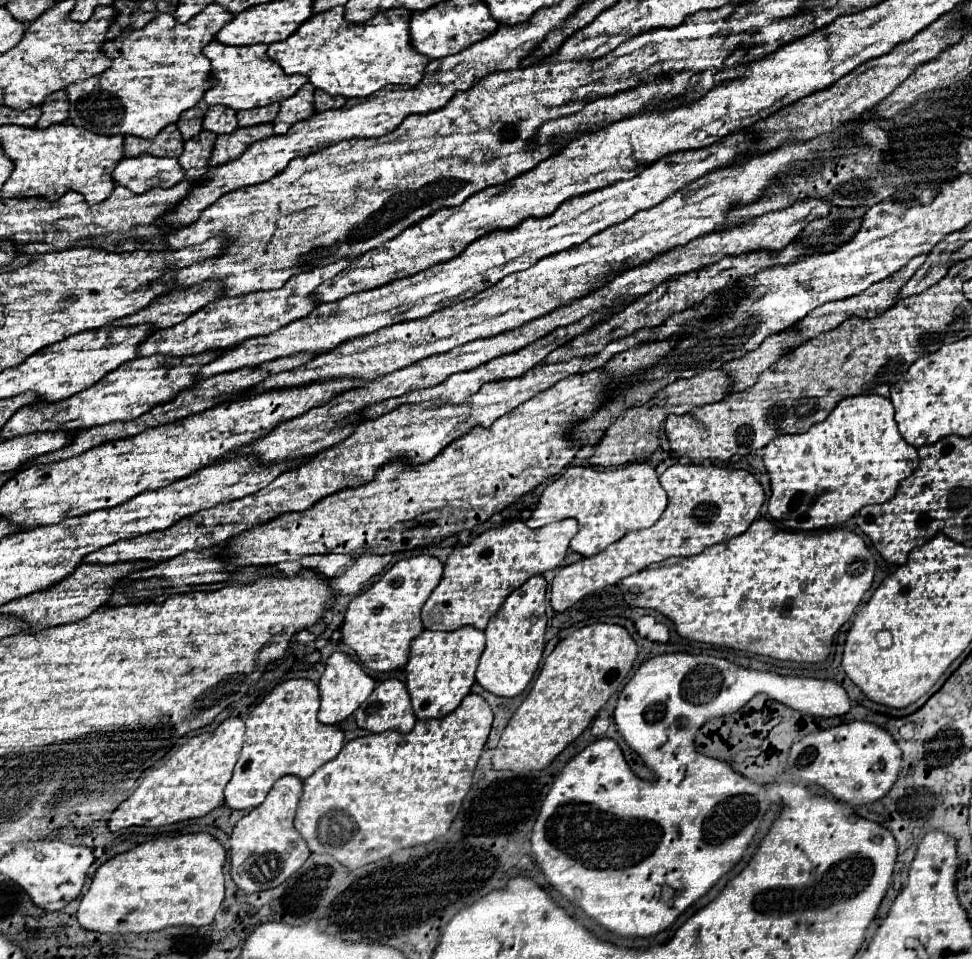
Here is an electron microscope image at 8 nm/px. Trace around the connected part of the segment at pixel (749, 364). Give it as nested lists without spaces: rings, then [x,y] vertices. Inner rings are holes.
[[[781,331],[777,335],[767,337],[755,351],[749,351],[739,359],[731,359],[723,363],[721,369],[727,369],[727,373],[735,377],[735,385],[731,385],[731,391],[743,391],[751,387],[757,381],[759,373],[769,369],[783,353],[789,353],[801,343],[803,339],[797,333]]]

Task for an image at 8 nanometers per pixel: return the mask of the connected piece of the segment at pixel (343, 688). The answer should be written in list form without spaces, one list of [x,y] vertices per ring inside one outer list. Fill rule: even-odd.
[[[333,653],[327,659],[325,673],[319,679],[319,699],[321,699],[319,721],[327,725],[335,725],[347,719],[371,695],[373,687],[375,687],[375,681],[359,667],[359,663],[355,663],[347,653]]]

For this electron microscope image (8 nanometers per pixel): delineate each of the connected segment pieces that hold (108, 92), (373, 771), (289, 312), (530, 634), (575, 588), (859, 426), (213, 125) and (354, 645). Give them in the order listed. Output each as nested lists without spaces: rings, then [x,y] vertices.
[[[207,5],[203,13],[197,13],[191,21],[187,23],[177,23],[173,21],[171,15],[159,15],[155,21],[149,21],[143,29],[133,29],[125,31],[121,37],[113,41],[105,41],[101,51],[105,57],[111,59],[111,67],[103,71],[101,75],[95,75],[91,79],[71,83],[65,93],[69,97],[69,119],[71,125],[83,127],[91,133],[97,135],[135,135],[143,139],[155,137],[163,127],[177,123],[179,115],[191,107],[195,107],[205,89],[209,87],[209,71],[211,63],[209,59],[201,53],[203,47],[213,41],[215,33],[225,27],[233,15],[219,5]]]
[[[469,693],[461,705],[441,721],[417,721],[411,733],[383,731],[349,741],[335,759],[327,761],[303,781],[295,829],[313,853],[333,855],[347,869],[365,867],[395,851],[425,845],[447,835],[461,809],[461,801],[471,787],[473,771],[489,737],[491,723],[493,713],[489,703],[481,695]]]
[[[337,261],[335,265],[315,269],[311,273],[299,273],[283,285],[283,289],[275,289],[271,293],[247,293],[243,297],[221,297],[199,309],[197,313],[191,313],[185,321],[159,329],[151,333],[145,341],[137,345],[137,357],[151,357],[151,355],[173,355],[173,357],[185,357],[195,355],[203,351],[215,351],[215,349],[229,349],[245,339],[257,337],[257,335],[269,335],[277,331],[279,327],[289,325],[295,319],[307,317],[313,307],[315,299],[311,297],[315,289],[325,281],[335,277],[339,271],[343,271],[349,265],[349,261]]]
[[[533,575],[505,599],[499,613],[489,621],[485,629],[487,647],[477,667],[477,683],[483,689],[491,691],[493,695],[515,697],[533,679],[545,647],[545,627],[547,627],[545,591],[547,591],[545,577]]]
[[[675,463],[665,469],[659,481],[669,495],[669,505],[659,521],[653,527],[627,533],[623,539],[611,543],[605,551],[593,557],[559,569],[551,585],[551,607],[555,611],[565,611],[585,595],[607,585],[618,584],[627,575],[633,575],[653,563],[669,557],[697,555],[715,543],[741,535],[759,517],[759,509],[765,501],[763,487],[745,469]]]
[[[855,395],[855,397],[845,397],[843,401],[839,401],[839,405],[829,413],[829,417],[817,425],[813,425],[809,431],[805,431],[803,435],[779,435],[775,437],[765,449],[763,449],[763,461],[767,467],[767,473],[771,477],[771,517],[775,521],[781,523],[783,529],[791,529],[791,531],[811,531],[811,529],[821,529],[821,527],[833,527],[833,525],[841,525],[845,521],[849,521],[861,507],[871,505],[871,503],[885,503],[887,499],[891,499],[899,487],[899,483],[903,479],[907,479],[915,467],[919,467],[919,457],[917,457],[917,449],[911,447],[897,431],[897,423],[893,419],[893,403],[881,395]]]
[[[215,105],[209,107],[209,111],[203,117],[203,129],[205,131],[213,131],[213,133],[233,133],[237,127],[237,119],[235,119],[235,111],[223,105]]]
[[[431,555],[397,561],[371,589],[357,595],[345,613],[341,627],[343,643],[349,645],[361,663],[373,671],[393,671],[407,663],[411,641],[423,631],[421,607],[439,585],[443,563]]]

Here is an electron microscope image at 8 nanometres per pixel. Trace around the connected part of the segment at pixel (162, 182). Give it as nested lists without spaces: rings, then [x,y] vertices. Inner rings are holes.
[[[151,155],[123,157],[113,169],[115,185],[127,187],[133,193],[145,193],[153,187],[173,187],[183,181],[185,173],[177,159],[159,159]]]

